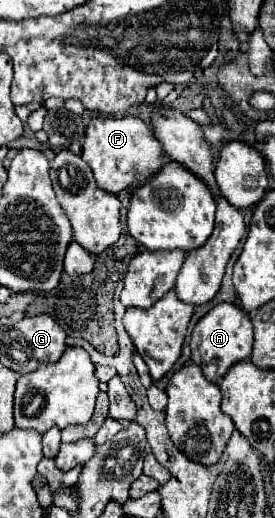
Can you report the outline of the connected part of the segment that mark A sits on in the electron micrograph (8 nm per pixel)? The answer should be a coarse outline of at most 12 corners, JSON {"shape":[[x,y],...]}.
{"shape":[[232,303],[196,323],[192,361],[218,383],[250,357],[252,323]]}

